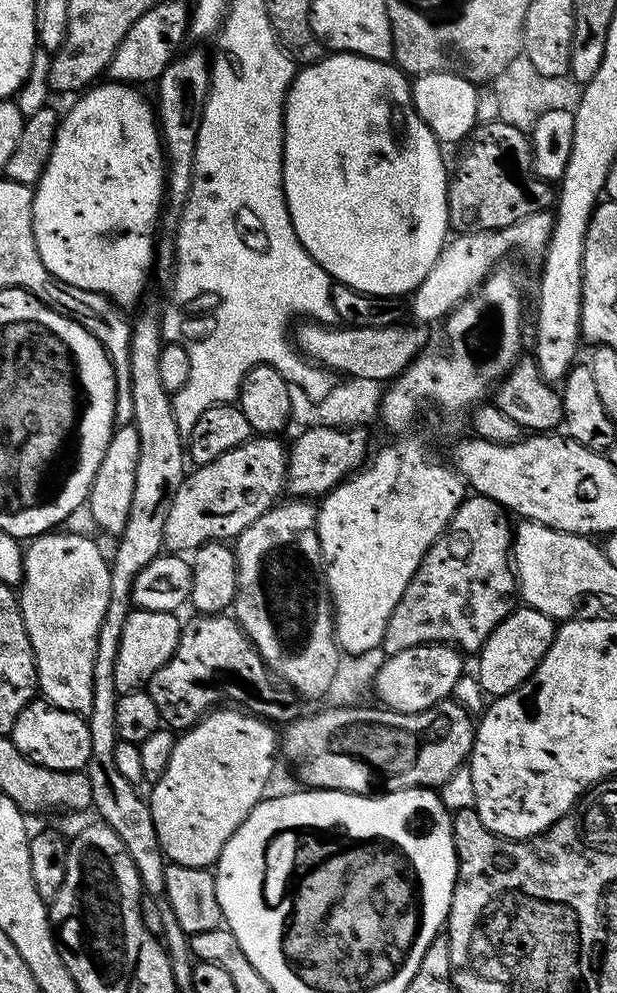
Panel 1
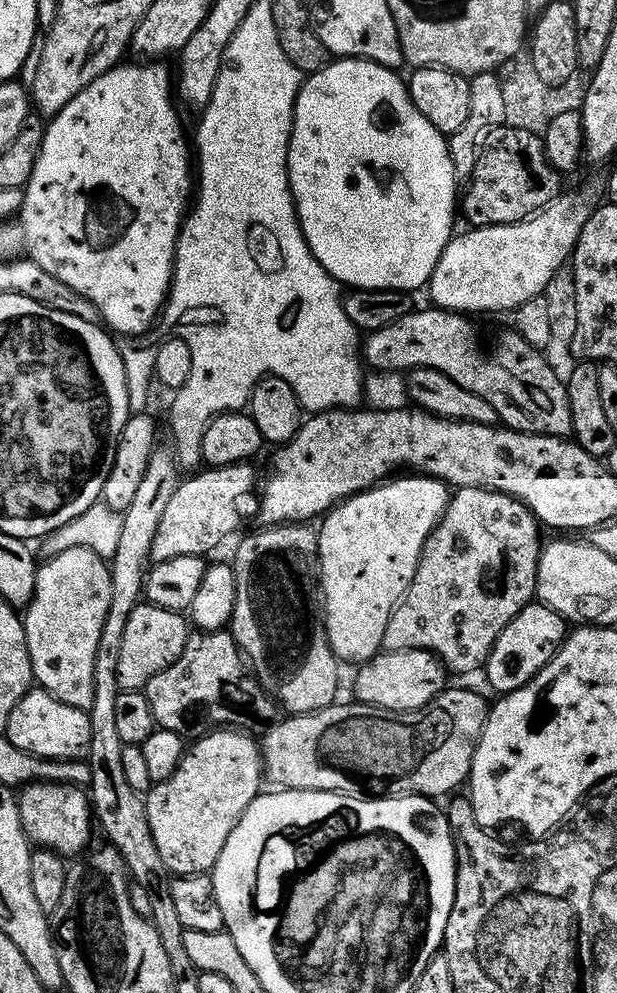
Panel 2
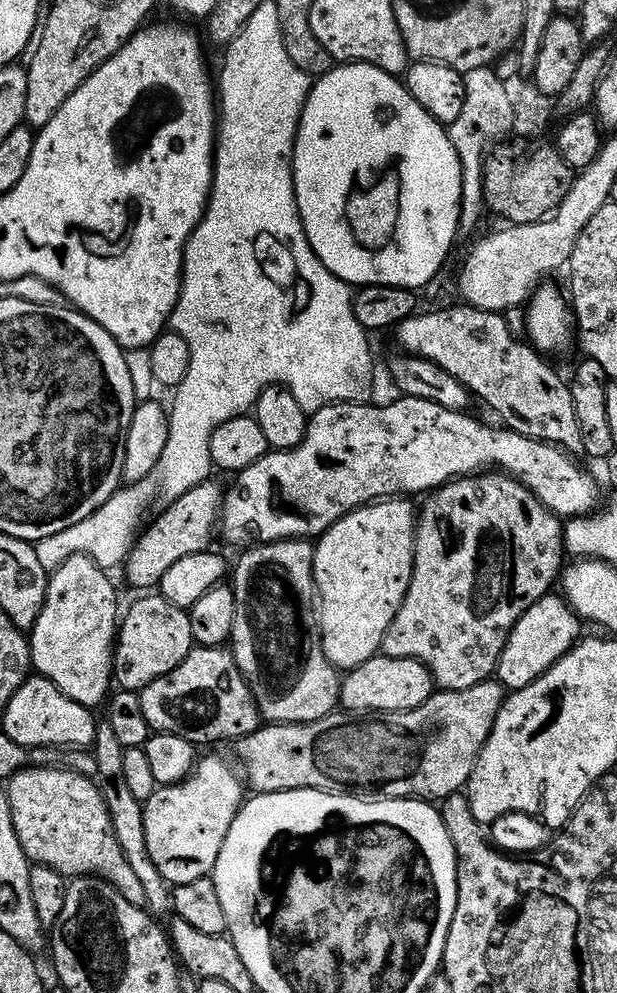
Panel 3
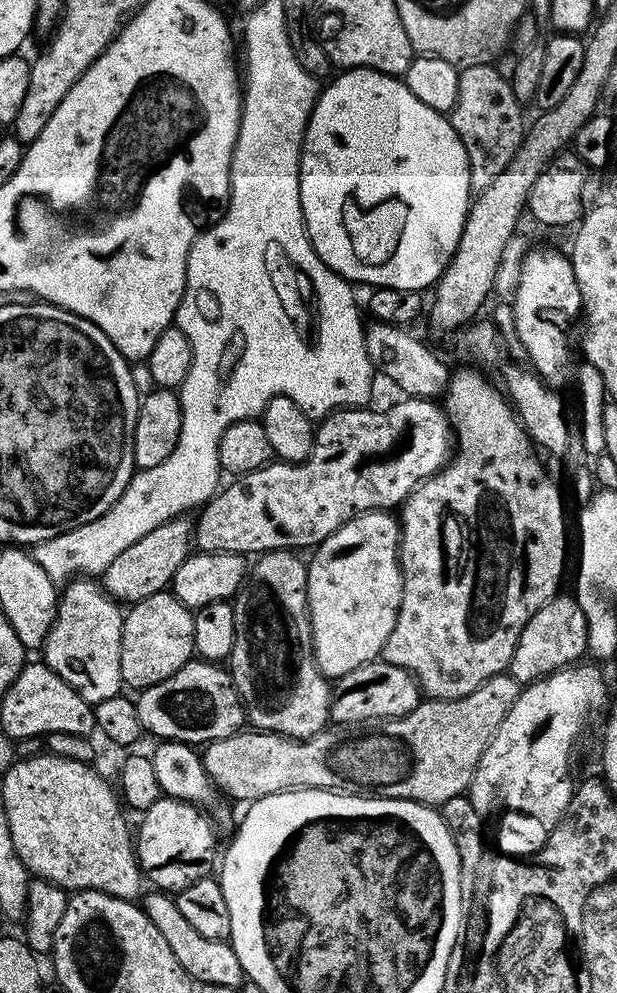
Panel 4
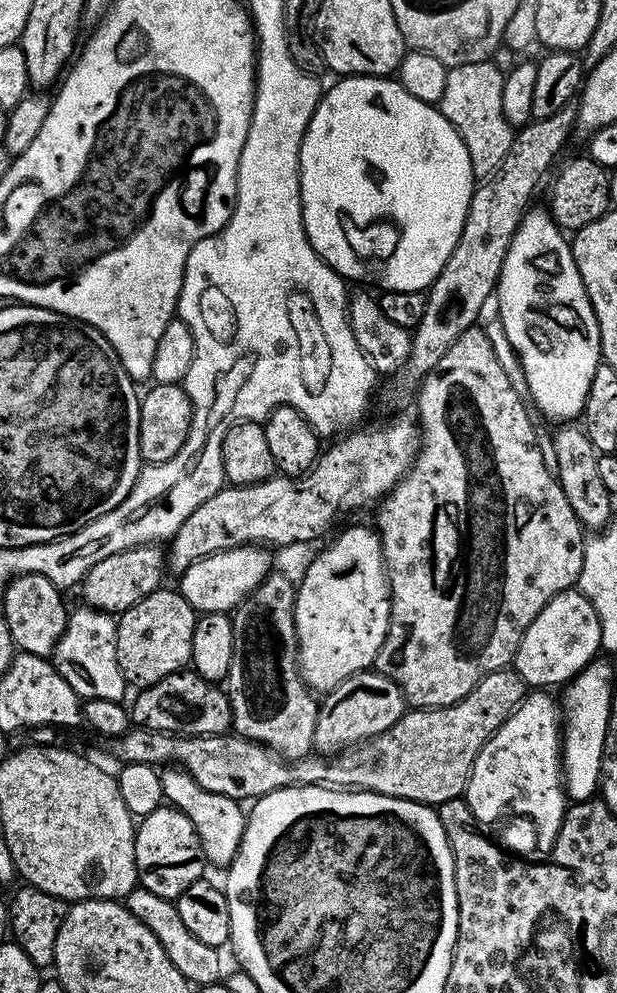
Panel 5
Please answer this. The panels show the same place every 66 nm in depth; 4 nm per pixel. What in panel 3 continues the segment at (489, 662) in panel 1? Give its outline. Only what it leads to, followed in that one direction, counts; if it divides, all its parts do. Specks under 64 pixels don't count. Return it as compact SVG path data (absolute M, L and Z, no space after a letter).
M549 594L538 598L518 622L508 632L506 646L502 646L502 654L496 663L495 679L504 685L505 689L515 690L534 682L558 658L566 655L581 639L582 621L576 611L568 605L568 601L560 594Z

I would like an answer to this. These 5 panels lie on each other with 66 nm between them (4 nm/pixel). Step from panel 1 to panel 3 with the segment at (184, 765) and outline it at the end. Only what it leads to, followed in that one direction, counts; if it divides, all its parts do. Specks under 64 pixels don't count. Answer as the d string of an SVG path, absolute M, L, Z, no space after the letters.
M201 755L183 780L179 780L177 784L156 787L154 794L150 794L150 798L143 801L146 850L154 861L154 866L158 868L158 874L162 874L162 878L169 885L194 882L194 878L202 878L211 873L218 858L218 850L222 850L226 830L230 830L230 822L234 822L236 813L246 799L241 773L233 768L220 756Z

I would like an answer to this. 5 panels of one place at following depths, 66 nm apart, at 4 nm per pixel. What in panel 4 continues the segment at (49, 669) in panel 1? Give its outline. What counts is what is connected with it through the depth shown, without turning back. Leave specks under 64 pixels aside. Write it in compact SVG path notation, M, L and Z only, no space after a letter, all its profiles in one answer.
M73 579L59 593L56 620L44 640L43 663L52 668L54 674L62 677L90 705L102 702L102 698L119 696L122 692L120 659L123 625L124 612L121 605L95 579Z

